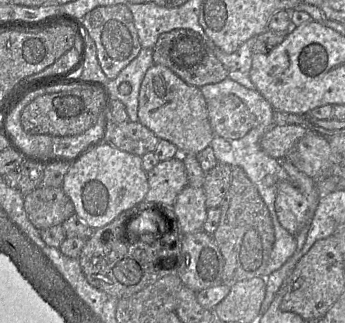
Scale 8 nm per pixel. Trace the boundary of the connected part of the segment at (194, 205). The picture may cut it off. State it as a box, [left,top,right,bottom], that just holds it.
[172,185,208,235]

